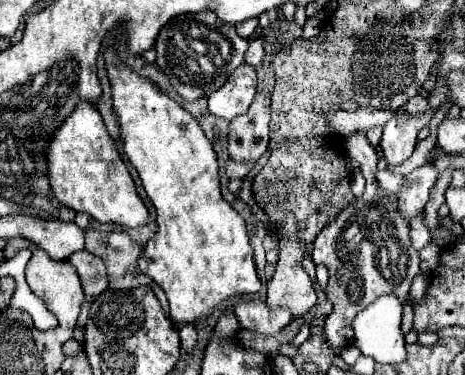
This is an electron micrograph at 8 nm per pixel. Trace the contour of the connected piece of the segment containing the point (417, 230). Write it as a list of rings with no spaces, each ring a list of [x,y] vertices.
[[[417,216],[415,220],[409,222],[409,232],[411,232],[411,244],[415,250],[421,250],[431,242],[431,232],[425,226],[423,216]]]

